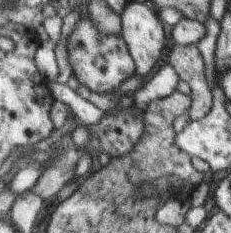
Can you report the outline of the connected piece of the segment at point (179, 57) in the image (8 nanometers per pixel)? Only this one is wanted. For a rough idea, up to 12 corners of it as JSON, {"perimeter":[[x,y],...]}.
{"perimeter":[[197,44],[175,45],[169,64],[193,103],[190,120],[211,111],[211,90]]}

